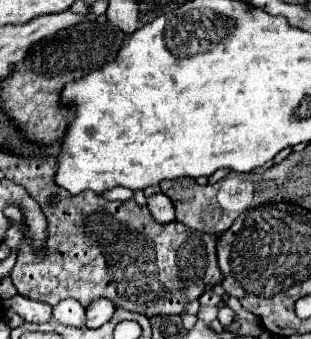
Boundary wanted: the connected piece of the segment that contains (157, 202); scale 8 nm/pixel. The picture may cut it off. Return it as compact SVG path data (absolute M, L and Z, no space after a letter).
M156 193L148 199L148 209L158 223L172 223L176 219L174 205L164 193Z

